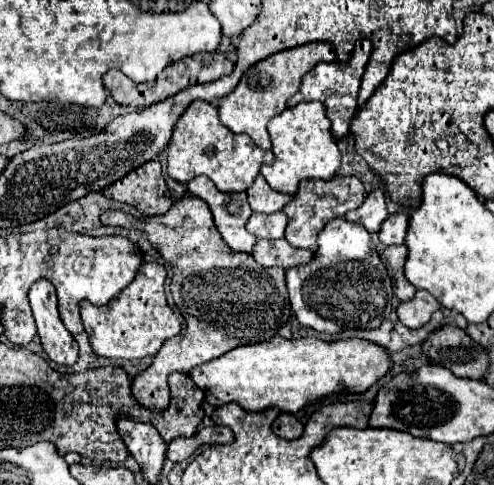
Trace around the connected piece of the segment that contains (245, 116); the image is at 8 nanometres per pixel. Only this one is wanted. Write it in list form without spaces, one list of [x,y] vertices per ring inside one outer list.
[[[310,42],[304,46],[282,50],[278,54],[272,54],[256,62],[244,72],[238,86],[230,94],[218,100],[220,122],[226,128],[230,128],[234,134],[248,134],[256,142],[256,146],[260,146],[262,150],[270,150],[272,144],[266,130],[268,120],[286,108],[288,98],[292,98],[298,92],[300,80],[304,74],[308,74],[318,62],[334,62],[334,60],[336,60],[336,54],[330,44]]]

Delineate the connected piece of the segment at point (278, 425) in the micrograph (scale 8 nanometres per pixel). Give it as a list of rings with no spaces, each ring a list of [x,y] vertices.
[[[282,412],[282,414],[276,418],[276,422],[272,424],[272,430],[274,430],[278,436],[286,438],[286,440],[294,440],[294,438],[302,436],[304,426],[302,426],[302,422],[300,422],[294,414]]]

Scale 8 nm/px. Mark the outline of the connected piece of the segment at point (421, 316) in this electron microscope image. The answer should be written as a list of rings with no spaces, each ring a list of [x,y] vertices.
[[[418,290],[414,300],[402,302],[398,306],[398,318],[408,328],[422,328],[422,324],[426,324],[436,310],[440,310],[438,300],[434,300],[430,292]]]

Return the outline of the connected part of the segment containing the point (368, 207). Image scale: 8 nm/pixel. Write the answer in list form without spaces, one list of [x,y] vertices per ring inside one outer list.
[[[374,188],[372,192],[366,194],[366,200],[360,208],[348,212],[344,218],[350,222],[358,222],[362,224],[370,234],[376,234],[378,228],[382,226],[382,220],[386,220],[388,210],[386,210],[386,202],[384,202],[384,192]]]

